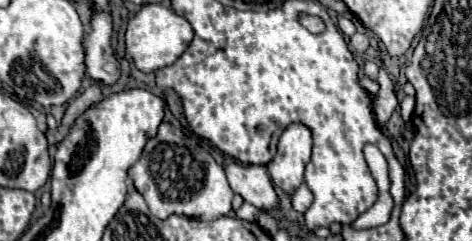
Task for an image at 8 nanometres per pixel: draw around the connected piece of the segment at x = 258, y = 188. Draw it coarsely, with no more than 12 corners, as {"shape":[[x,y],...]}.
{"shape":[[226,165],[234,193],[264,211],[280,199],[262,165]]}

